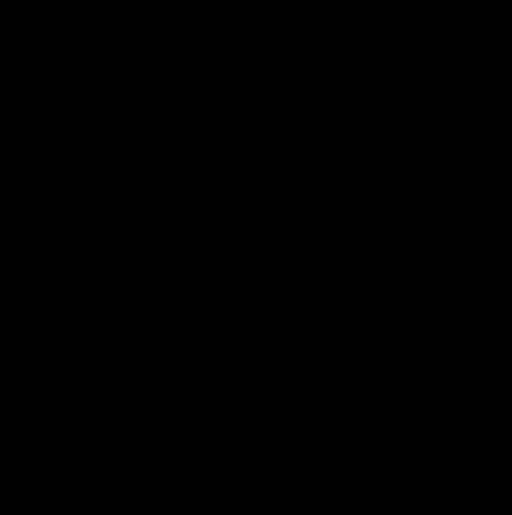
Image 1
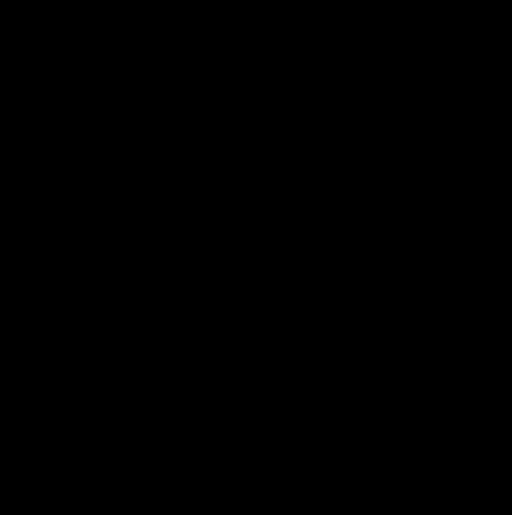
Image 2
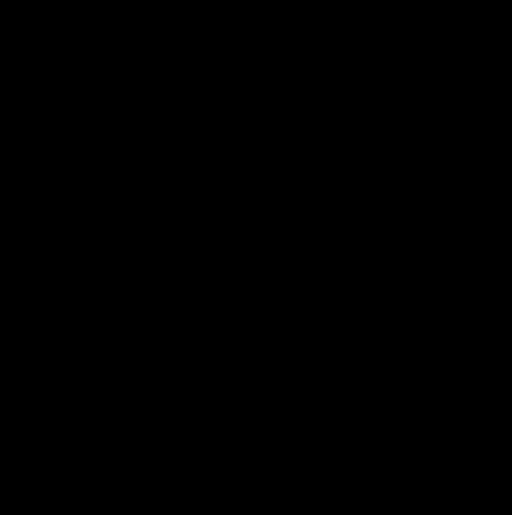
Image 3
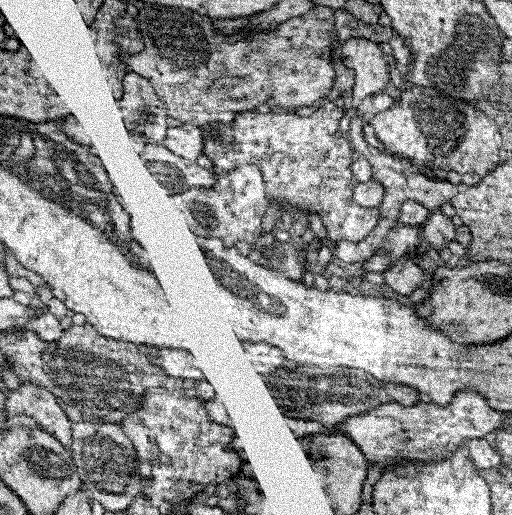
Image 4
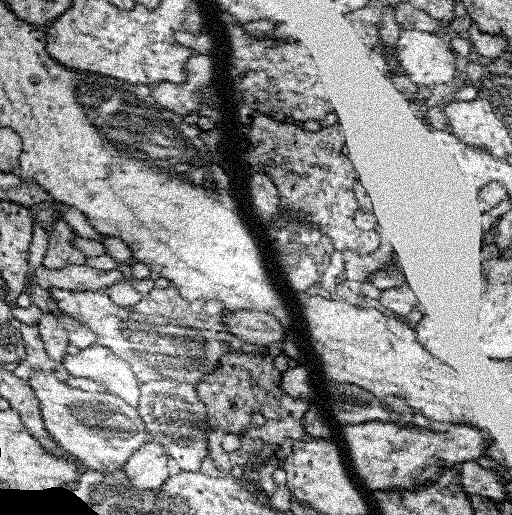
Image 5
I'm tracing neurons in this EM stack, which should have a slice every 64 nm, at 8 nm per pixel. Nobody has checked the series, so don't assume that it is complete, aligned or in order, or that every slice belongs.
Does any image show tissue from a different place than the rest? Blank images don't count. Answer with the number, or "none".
none

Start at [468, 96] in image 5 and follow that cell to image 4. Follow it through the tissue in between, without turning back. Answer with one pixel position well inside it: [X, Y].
[382, 103]

